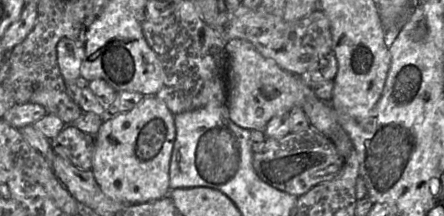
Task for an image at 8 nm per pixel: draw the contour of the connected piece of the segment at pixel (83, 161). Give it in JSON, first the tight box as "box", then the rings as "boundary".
{"box":[51,125,95,169],"boundary":[[[65,125],[51,141],[55,153],[66,158],[79,169],[91,169],[95,151],[95,136],[73,125]]]}

